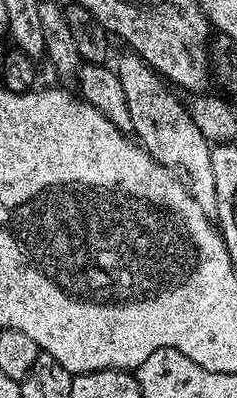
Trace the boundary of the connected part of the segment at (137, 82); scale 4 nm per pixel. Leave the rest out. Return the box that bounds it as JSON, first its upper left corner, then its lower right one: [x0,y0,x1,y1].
[116,51,216,214]

